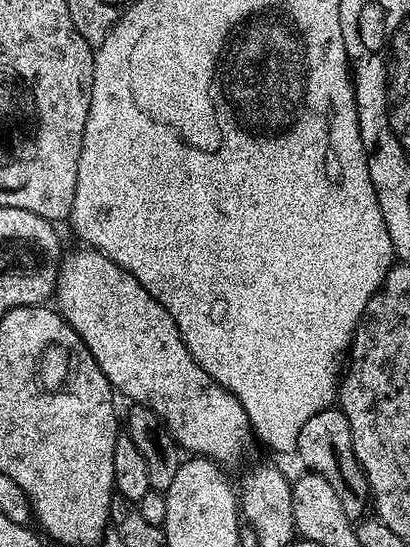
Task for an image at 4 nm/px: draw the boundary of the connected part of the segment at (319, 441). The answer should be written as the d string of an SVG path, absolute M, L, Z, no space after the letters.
M332 406L313 414L305 426L301 426L301 434L297 434L297 456L303 459L303 468L321 474L337 498L341 498L341 506L351 521L358 521L358 516L369 508L369 489L362 466L357 462L353 450L353 438L349 430L349 418L345 418L343 409Z

